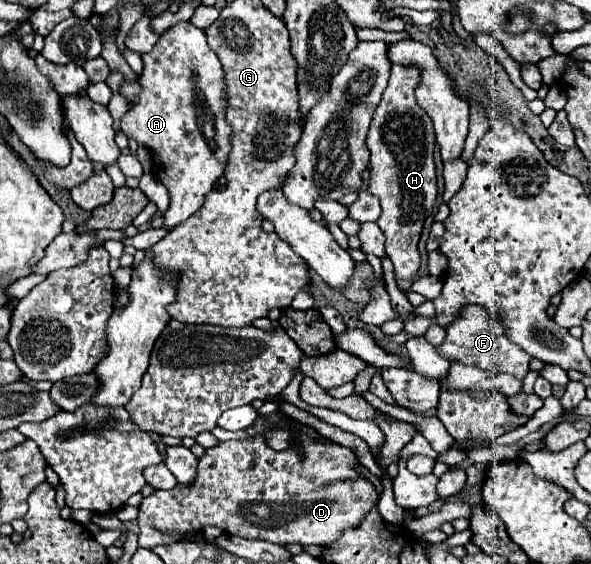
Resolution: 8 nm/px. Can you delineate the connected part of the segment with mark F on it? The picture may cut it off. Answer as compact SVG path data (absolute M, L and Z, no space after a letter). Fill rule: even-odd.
M468 306L466 310L462 310L462 316L456 318L450 324L450 328L446 328L446 340L436 350L446 360L460 360L462 364L478 366L482 370L506 372L506 374L512 374L516 378L524 378L528 374L528 370L530 370L528 368L530 356L520 346L514 346L506 338L504 328L494 324L490 320L490 316L486 316L486 308L482 308L482 306Z

